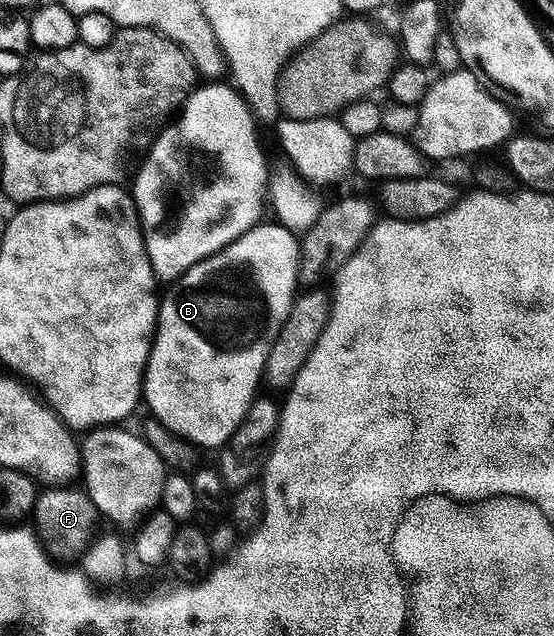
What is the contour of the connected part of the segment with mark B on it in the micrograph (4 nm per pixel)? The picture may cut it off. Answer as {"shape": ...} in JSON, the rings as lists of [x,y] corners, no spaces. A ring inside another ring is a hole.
{"shape":[[[266,220],[254,226],[248,232],[244,232],[232,244],[228,244],[220,252],[192,264],[188,272],[184,272],[169,287],[167,294],[163,293],[158,307],[157,329],[154,332],[154,343],[150,349],[150,358],[146,361],[146,376],[144,379],[144,402],[150,405],[149,413],[167,426],[174,434],[179,434],[186,441],[194,443],[195,447],[215,446],[221,448],[230,441],[231,436],[236,432],[236,428],[242,423],[250,405],[254,403],[256,395],[259,393],[258,385],[263,385],[266,373],[266,361],[268,352],[272,352],[272,344],[284,324],[288,320],[288,312],[292,308],[294,299],[300,290],[298,279],[300,242],[295,231]]]}

